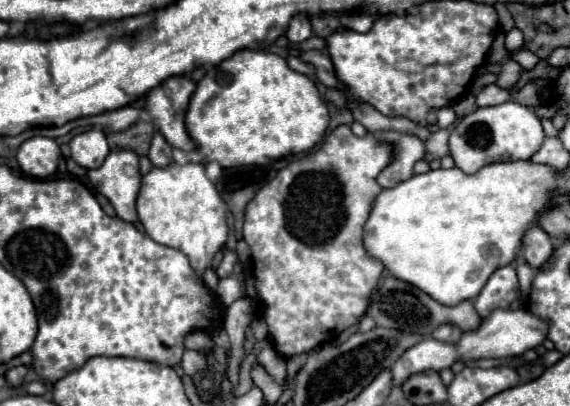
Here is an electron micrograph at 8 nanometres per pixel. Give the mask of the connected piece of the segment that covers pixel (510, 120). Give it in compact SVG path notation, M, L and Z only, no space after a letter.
M508 101L494 107L478 107L474 113L462 117L450 133L448 147L458 169L464 173L476 173L484 165L498 161L530 159L544 141L544 131L536 113L516 101Z

